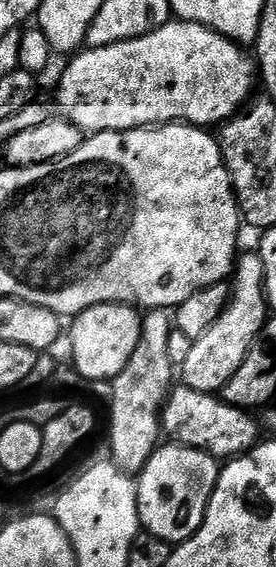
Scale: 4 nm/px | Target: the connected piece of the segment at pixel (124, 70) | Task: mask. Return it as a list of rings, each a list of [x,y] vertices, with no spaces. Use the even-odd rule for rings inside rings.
[[[170,21],[138,39],[128,39],[106,47],[90,47],[74,54],[57,83],[60,114],[86,133],[134,131],[136,127],[156,127],[166,123],[188,123],[202,129],[224,124],[250,102],[253,86],[259,83],[254,56],[242,44],[233,43],[210,27],[198,23]]]

